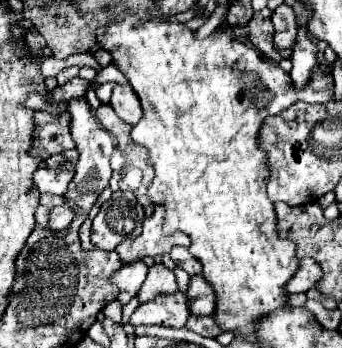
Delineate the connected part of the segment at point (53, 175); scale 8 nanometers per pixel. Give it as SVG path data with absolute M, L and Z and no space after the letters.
M69 165L71 171L61 171L61 169L37 169L33 175L33 187L35 191L51 193L51 195L65 195L69 181L73 179L73 167Z

